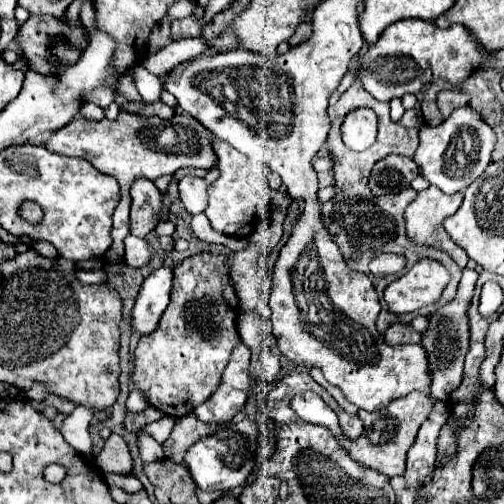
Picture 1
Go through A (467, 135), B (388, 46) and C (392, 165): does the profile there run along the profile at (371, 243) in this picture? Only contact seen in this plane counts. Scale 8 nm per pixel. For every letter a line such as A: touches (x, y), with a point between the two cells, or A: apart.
A: touches (418, 141)
B: touches (368, 93)
C: touches (372, 169)

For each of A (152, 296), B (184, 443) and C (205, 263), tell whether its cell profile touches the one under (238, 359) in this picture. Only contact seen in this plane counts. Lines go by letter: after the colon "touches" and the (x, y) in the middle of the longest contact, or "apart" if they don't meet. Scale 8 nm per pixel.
A: apart
B: touches (206, 422)
C: touches (220, 379)

